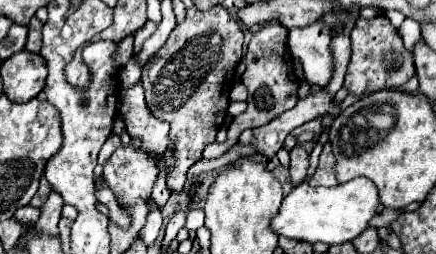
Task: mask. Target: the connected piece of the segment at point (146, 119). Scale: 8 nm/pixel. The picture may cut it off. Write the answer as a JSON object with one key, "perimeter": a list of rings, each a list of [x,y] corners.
{"perimeter":[[[142,84],[120,92],[120,114],[126,118],[126,130],[142,142],[142,148],[162,158],[168,148],[168,124],[154,118],[144,102]]]}

